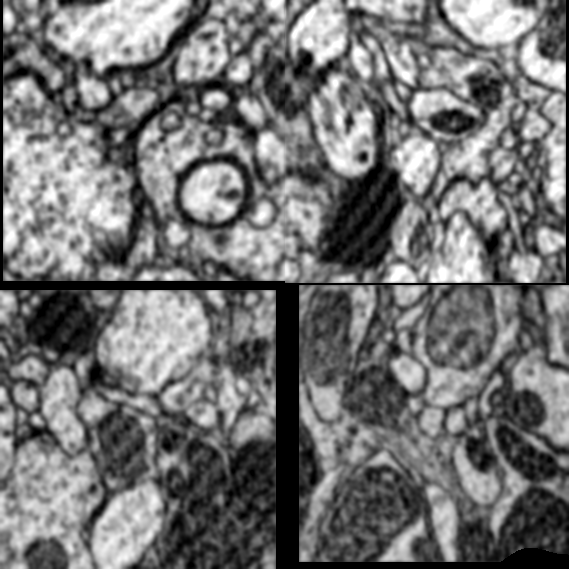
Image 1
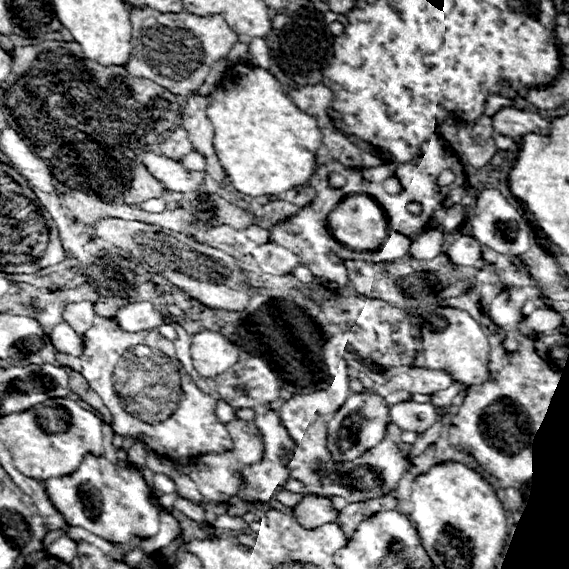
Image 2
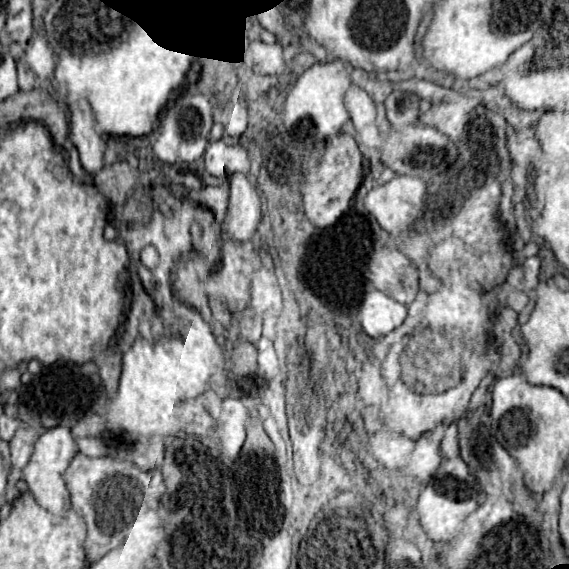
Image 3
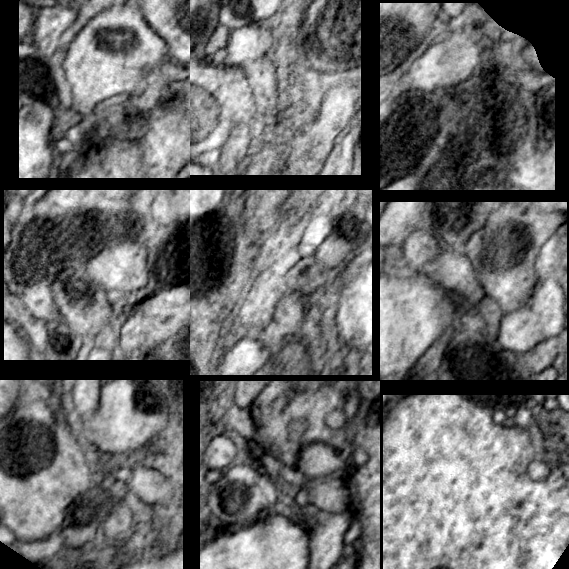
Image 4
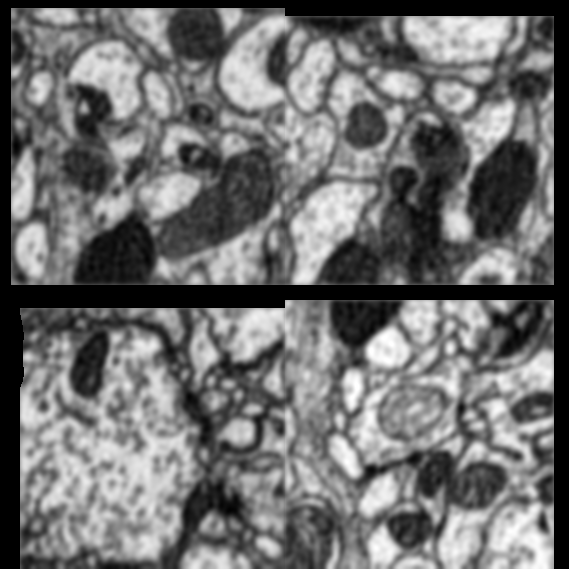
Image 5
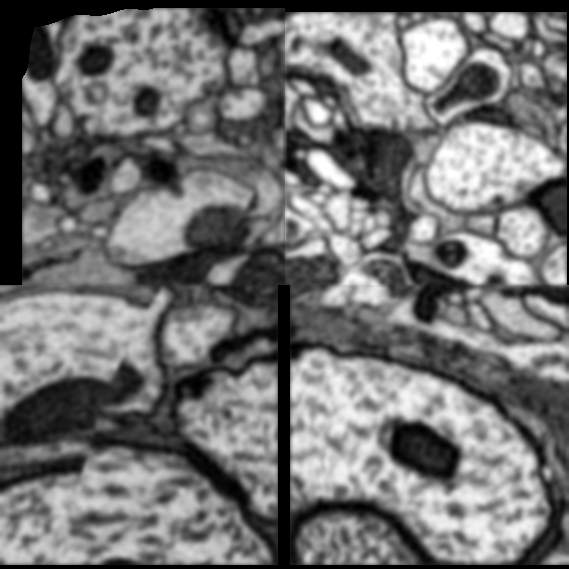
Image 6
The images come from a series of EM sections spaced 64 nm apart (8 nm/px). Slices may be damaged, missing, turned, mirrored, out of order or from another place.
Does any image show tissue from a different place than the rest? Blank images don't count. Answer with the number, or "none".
6

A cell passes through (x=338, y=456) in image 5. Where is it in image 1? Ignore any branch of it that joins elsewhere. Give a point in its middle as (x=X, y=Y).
(x=431, y=422)

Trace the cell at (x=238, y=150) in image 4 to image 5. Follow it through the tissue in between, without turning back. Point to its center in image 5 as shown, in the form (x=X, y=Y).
(x=353, y=386)

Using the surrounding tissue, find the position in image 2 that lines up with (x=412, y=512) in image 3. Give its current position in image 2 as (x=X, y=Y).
(x=21, y=308)

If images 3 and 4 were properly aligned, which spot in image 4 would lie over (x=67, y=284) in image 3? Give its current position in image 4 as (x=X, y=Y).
(x=424, y=459)

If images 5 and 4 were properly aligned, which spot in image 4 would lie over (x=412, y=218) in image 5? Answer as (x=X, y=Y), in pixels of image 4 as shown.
(x=495, y=139)

